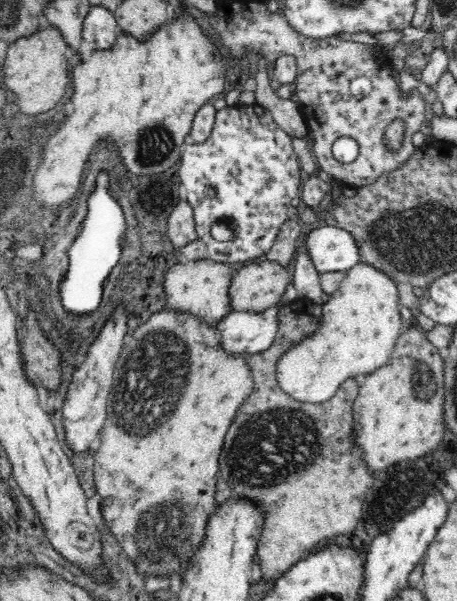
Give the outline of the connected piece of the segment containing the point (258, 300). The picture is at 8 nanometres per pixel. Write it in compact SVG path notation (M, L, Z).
M268 259L242 267L232 276L230 307L251 313L276 307L292 279L291 267Z

